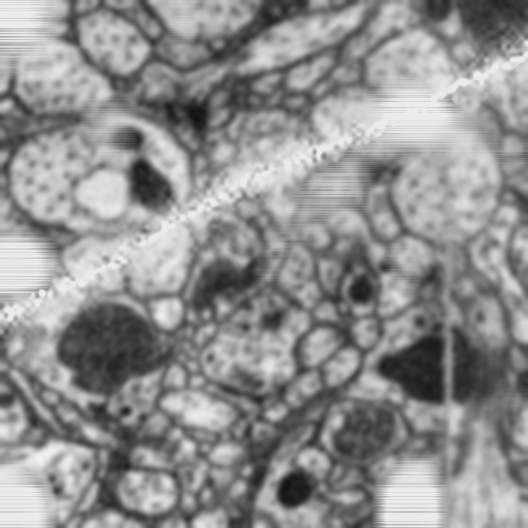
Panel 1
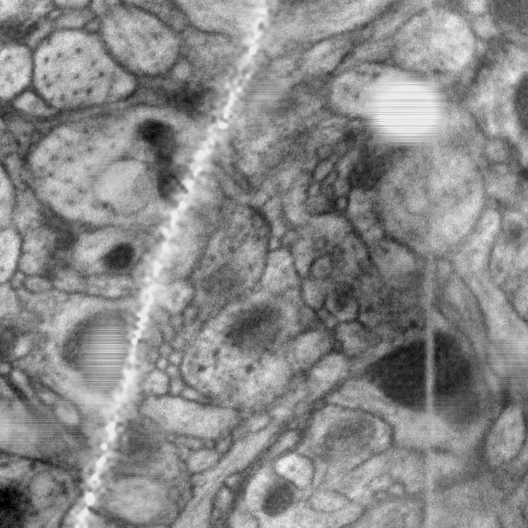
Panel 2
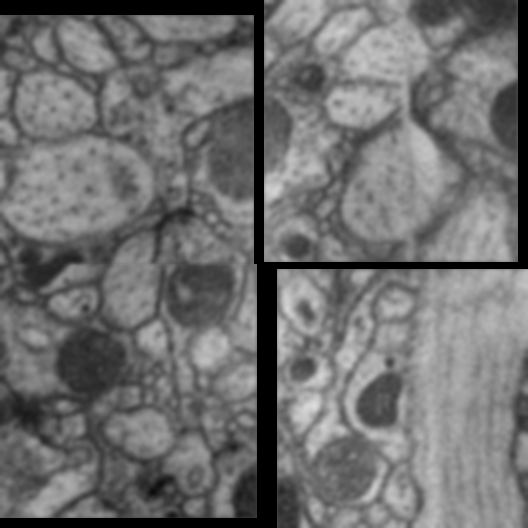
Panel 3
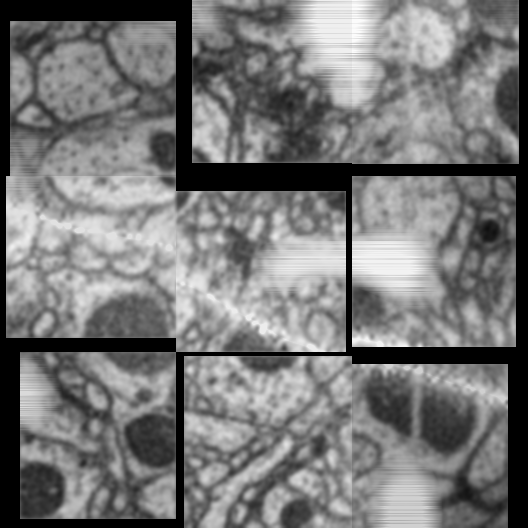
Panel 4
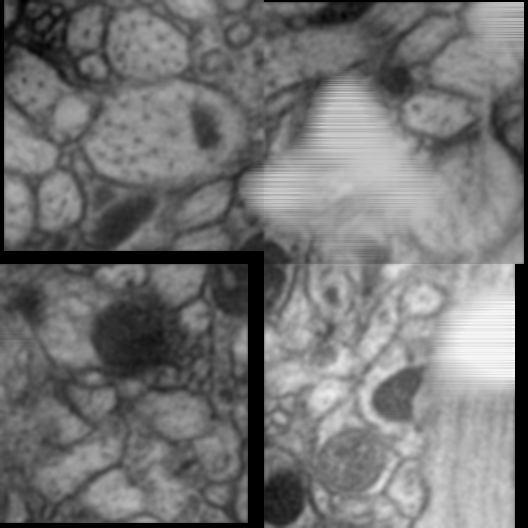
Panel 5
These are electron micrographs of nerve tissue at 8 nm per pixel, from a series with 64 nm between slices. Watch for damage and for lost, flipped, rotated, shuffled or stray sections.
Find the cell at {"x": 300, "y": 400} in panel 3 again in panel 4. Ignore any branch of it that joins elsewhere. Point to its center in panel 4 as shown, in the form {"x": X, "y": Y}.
{"x": 347, "y": 388}

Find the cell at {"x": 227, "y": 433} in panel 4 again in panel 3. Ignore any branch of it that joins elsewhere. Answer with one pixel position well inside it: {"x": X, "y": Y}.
{"x": 145, "y": 434}

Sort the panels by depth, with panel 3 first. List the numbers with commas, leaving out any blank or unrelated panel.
3, 5, 1, 2, 4

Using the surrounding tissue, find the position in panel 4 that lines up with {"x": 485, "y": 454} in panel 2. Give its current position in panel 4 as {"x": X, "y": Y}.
{"x": 472, "y": 475}

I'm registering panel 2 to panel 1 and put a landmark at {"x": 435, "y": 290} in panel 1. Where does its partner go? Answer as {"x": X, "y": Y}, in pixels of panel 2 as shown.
{"x": 416, "y": 297}

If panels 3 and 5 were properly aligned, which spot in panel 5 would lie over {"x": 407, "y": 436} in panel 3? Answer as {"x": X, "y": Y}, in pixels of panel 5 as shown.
{"x": 419, "y": 434}

